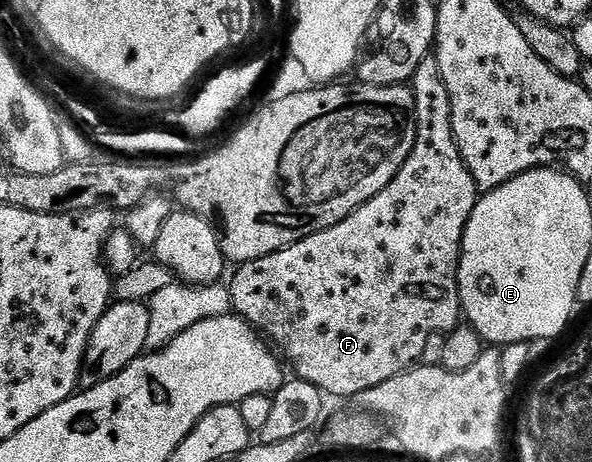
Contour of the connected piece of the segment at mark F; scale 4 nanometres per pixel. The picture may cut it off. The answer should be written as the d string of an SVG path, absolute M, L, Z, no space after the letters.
M430 54L423 62L419 62L419 70L415 70L411 81L413 97L415 98L415 146L403 162L399 174L391 178L391 182L382 192L375 194L359 210L351 213L346 220L323 230L319 234L311 234L275 254L267 254L267 258L259 258L255 262L247 262L236 269L233 281L228 281L227 287L233 303L232 311L242 320L252 324L262 337L286 361L293 363L296 379L311 382L326 397L349 396L356 398L363 394L363 390L371 390L375 386L383 386L387 378L395 378L401 372L407 372L420 361L424 348L427 347L427 338L438 334L448 334L462 323L461 295L457 271L461 261L461 243L467 222L471 218L471 210L475 210L479 199L479 189L475 178L471 178L471 170L463 162L459 154L459 146L455 142L455 134L451 126L451 94L447 94L447 82L443 82L443 74L439 74L439 62L436 55Z

